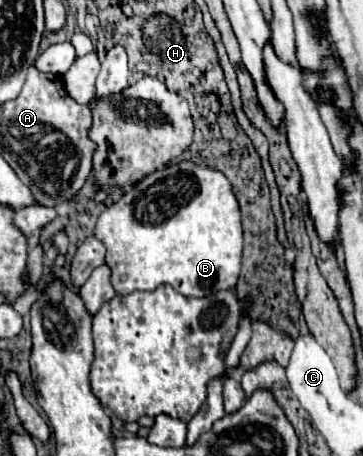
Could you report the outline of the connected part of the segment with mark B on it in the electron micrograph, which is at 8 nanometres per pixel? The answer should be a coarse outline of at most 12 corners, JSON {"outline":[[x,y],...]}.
{"outline":[[175,163],[99,215],[119,295],[233,289],[221,171]]}

